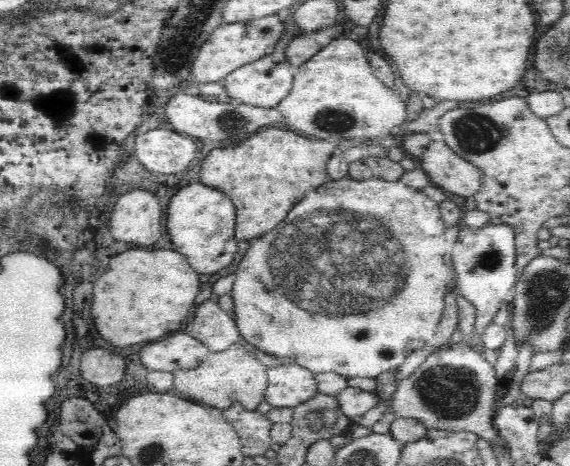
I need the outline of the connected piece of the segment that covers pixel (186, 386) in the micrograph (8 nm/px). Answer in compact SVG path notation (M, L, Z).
M235 343L221 352L209 351L207 358L197 368L173 372L175 378L173 392L179 392L185 398L189 396L189 400L197 398L195 402L209 404L221 408L222 411L233 406L234 402L240 402L245 409L255 411L264 400L268 385L267 369L268 367L257 360L252 352L247 352L245 346Z

